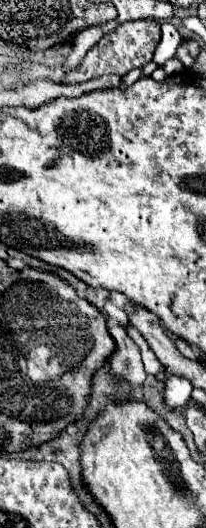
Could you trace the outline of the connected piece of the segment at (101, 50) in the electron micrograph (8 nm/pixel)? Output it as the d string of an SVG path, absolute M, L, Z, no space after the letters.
M144 19L144 21L124 21L120 23L112 33L104 35L84 57L82 65L74 73L66 73L60 81L64 83L84 83L88 79L116 73L126 75L130 69L144 67L148 61L152 61L154 49L160 41L160 23L156 19Z

